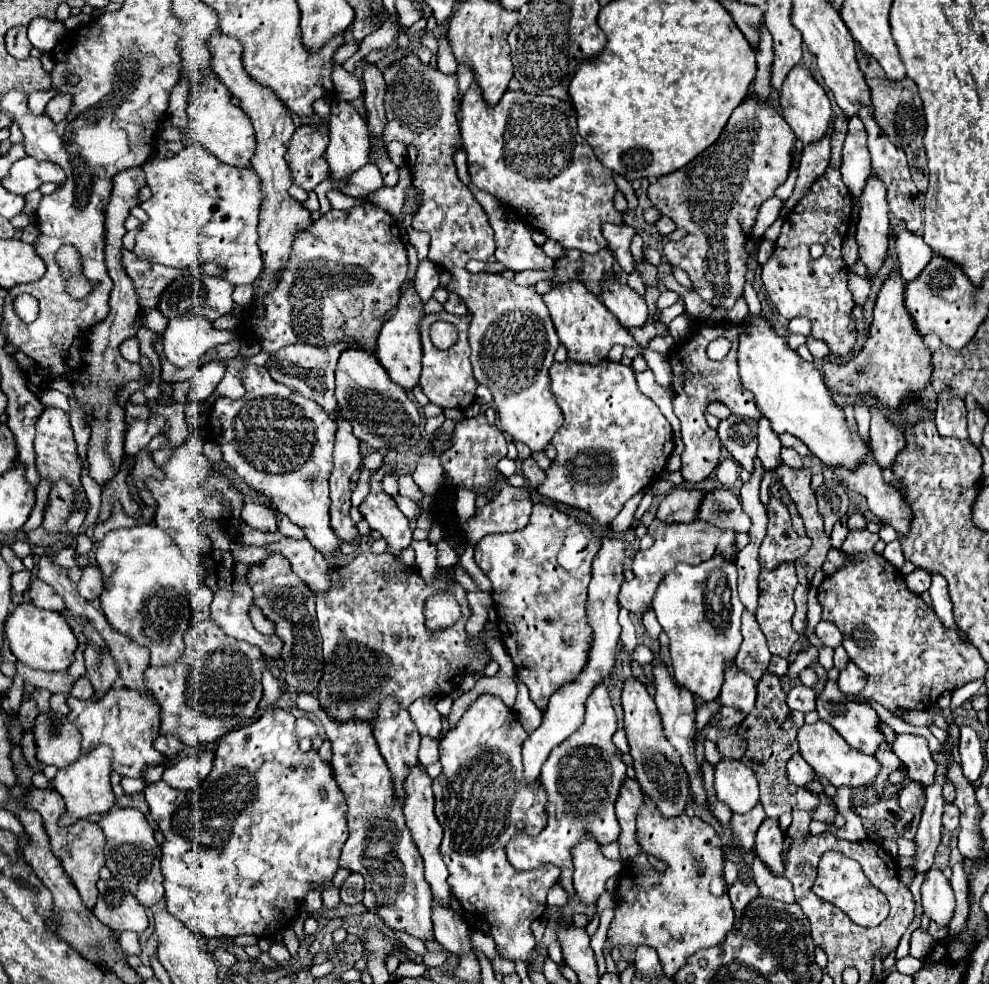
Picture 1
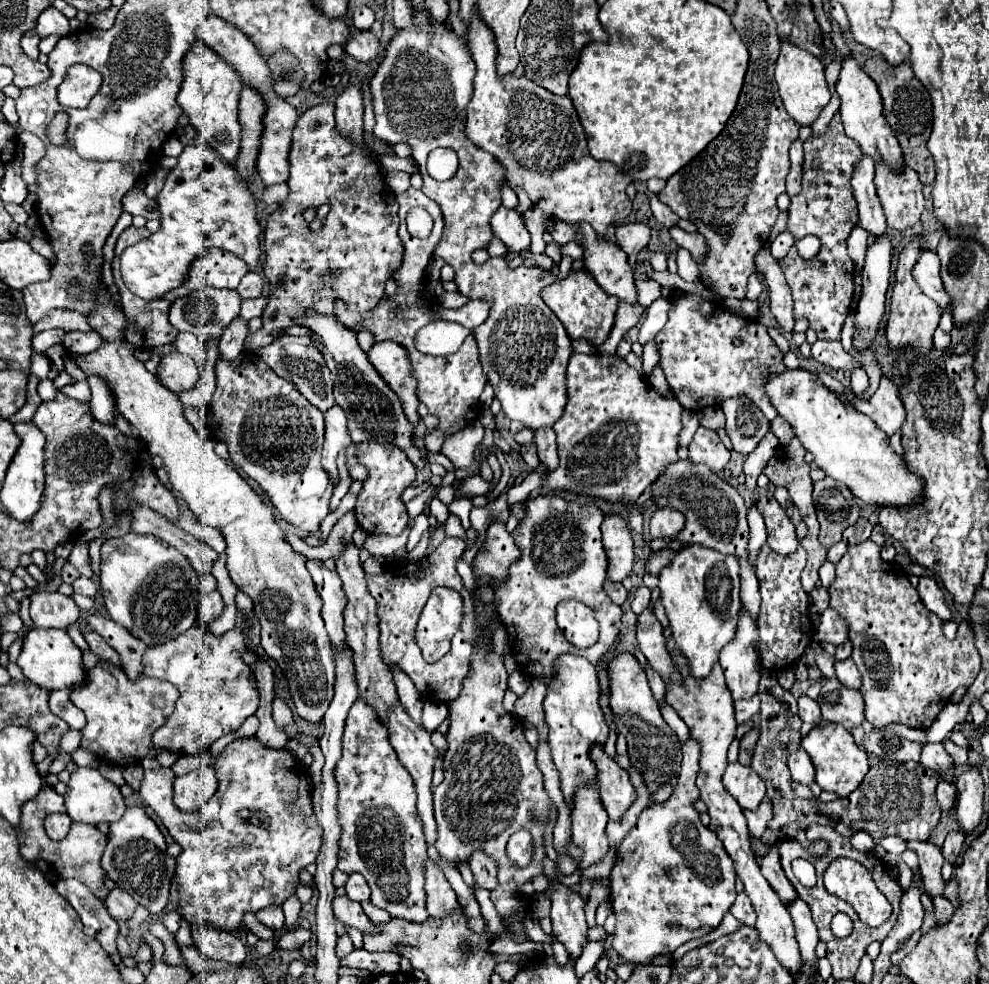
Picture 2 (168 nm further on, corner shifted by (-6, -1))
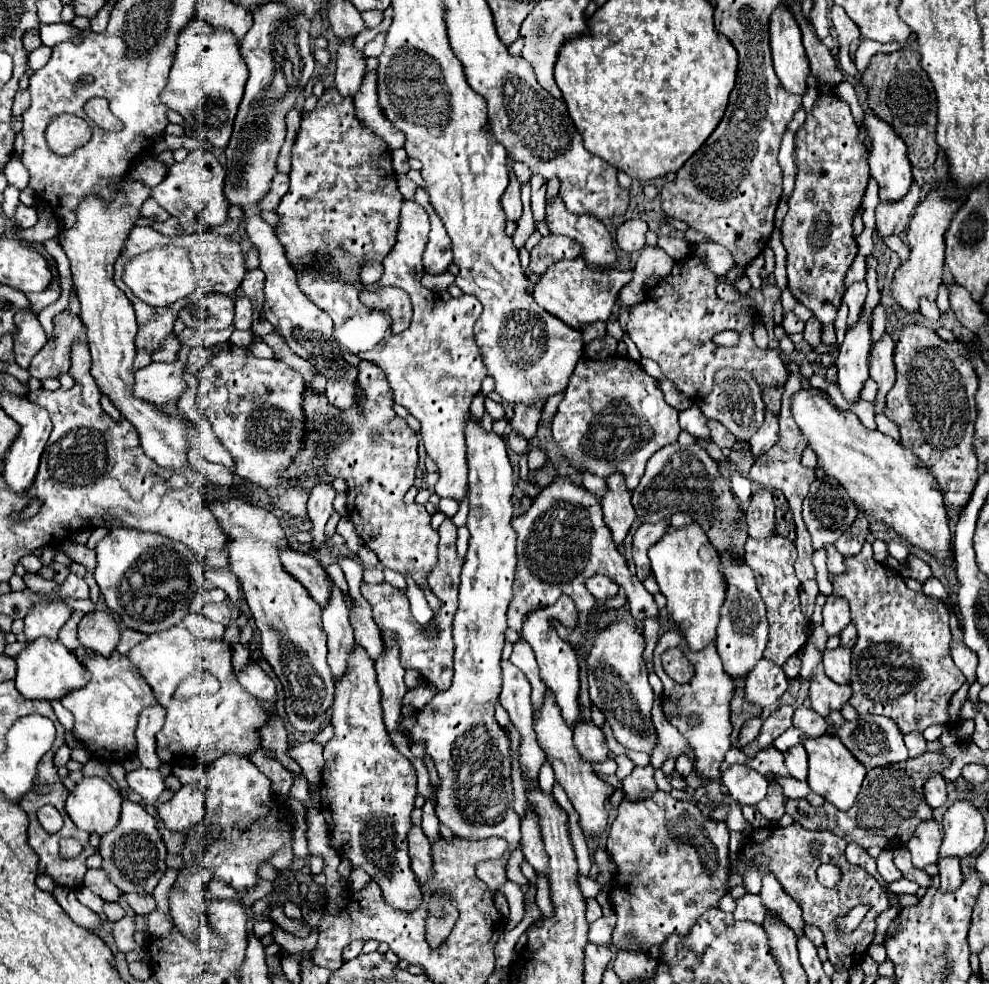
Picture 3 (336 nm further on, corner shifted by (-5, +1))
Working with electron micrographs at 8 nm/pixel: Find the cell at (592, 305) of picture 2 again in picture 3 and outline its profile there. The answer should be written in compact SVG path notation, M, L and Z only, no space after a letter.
M576 257L572 261L558 261L554 263L542 279L534 285L534 299L540 307L544 307L554 317L562 319L572 329L582 329L584 325L596 323L596 321L608 321L612 315L618 291L630 283L634 277L634 269L628 271L614 271L614 273L590 273L586 269L586 263L582 257Z

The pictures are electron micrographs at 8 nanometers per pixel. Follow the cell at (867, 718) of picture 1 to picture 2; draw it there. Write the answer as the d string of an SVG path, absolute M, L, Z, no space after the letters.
M825 679L823 681L817 703L821 707L825 721L841 723L847 729L861 725L861 721L865 719L861 693L855 689L843 687L839 683L839 679Z

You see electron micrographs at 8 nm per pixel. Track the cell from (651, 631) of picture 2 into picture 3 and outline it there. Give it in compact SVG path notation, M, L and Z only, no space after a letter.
M558 479L540 491L530 511L516 517L516 521L512 521L512 527L516 527L518 533L518 567L514 581L514 599L508 607L508 627L512 627L514 631L522 631L528 613L556 603L560 593L566 593L576 599L576 607L580 611L580 629L568 631L559 621L554 620L552 625L564 641L580 645L586 627L590 625L590 617L596 613L598 605L598 599L590 595L586 581L597 573L615 580L626 591L630 613L636 623L658 619L654 595L648 593L642 581L632 575L626 559L610 537L610 529L606 529L606 523L602 521L600 497L572 485L568 479Z

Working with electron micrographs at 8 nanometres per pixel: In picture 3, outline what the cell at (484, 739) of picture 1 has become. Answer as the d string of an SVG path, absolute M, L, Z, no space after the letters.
M470 419L466 425L466 447L468 447L468 487L470 487L470 515L466 527L470 529L470 549L466 553L462 565L462 581L460 581L460 607L454 617L454 679L448 691L438 691L434 699L420 709L418 723L410 729L414 733L414 743L424 741L426 751L432 755L436 763L436 771L440 777L438 787L438 805L436 815L442 825L450 827L452 833L460 839L486 839L498 835L508 839L508 851L498 861L486 861L480 873L480 879L496 893L506 881L506 863L512 851L520 845L520 815L514 811L514 789L512 789L512 765L510 765L510 737L494 719L496 697L502 687L502 669L500 655L504 647L504 631L506 631L506 609L512 601L512 583L516 569L516 533L510 525L512 521L512 467L508 459L508 447L500 435L494 431L486 433L478 423Z

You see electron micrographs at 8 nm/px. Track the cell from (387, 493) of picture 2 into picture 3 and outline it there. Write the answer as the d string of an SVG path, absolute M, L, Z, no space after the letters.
M360 361L358 363L358 383L364 389L364 397L358 407L348 409L346 413L330 407L326 403L324 395L316 395L310 389L306 389L306 417L310 417L310 449L304 449L298 453L298 461L294 461L294 473L302 473L302 477L316 477L318 473L326 475L338 475L346 479L348 485L348 515L354 523L358 535L362 537L364 545L372 549L384 567L390 567L394 571L406 573L410 571L418 585L426 593L426 601L434 613L440 611L440 599L428 591L424 585L424 577L428 571L428 563L434 563L438 559L438 531L432 529L430 519L432 515L426 511L424 505L406 505L404 495L414 485L416 479L416 465L418 465L418 435L414 429L408 427L406 419L398 417L392 409L394 395L388 385L386 373L372 361Z

